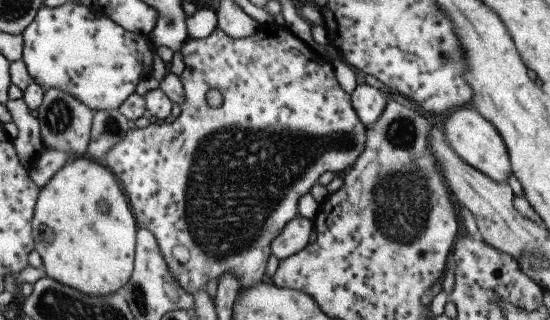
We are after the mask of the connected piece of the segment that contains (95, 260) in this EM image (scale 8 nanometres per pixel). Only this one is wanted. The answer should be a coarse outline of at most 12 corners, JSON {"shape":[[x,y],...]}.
{"shape":[[86,155],[40,188],[47,277],[87,296],[129,280],[136,220]]}

